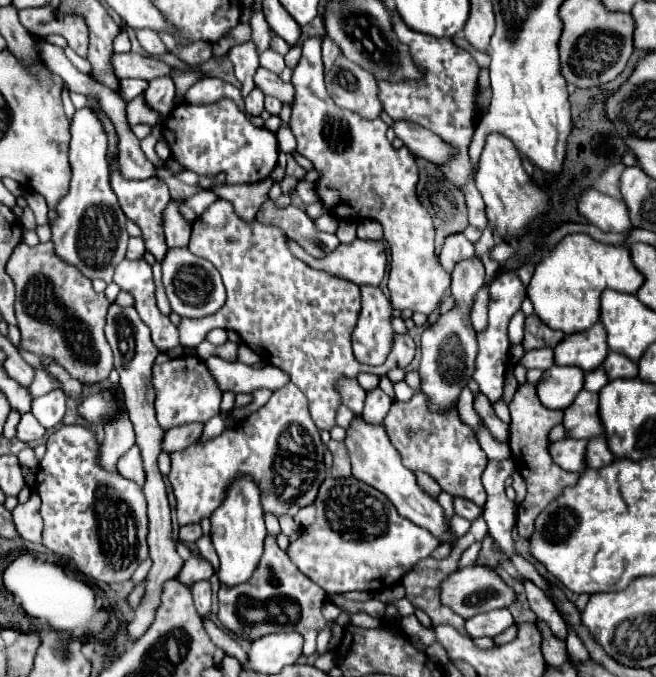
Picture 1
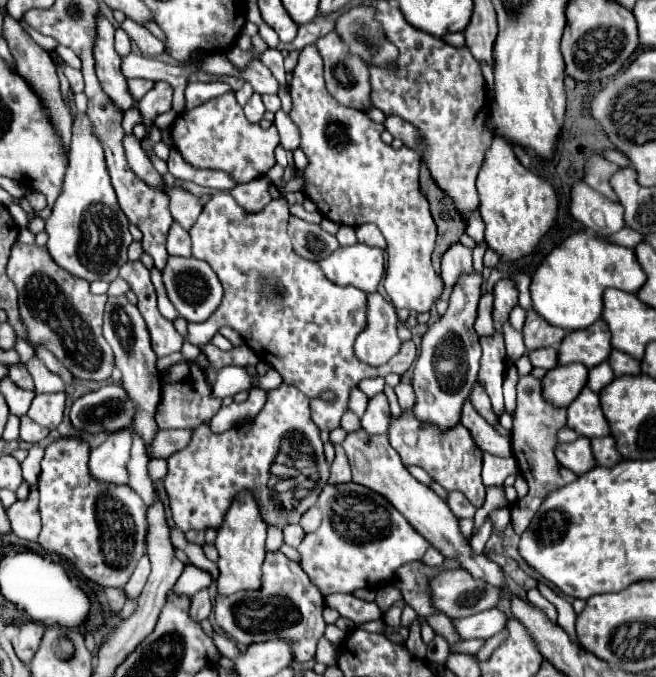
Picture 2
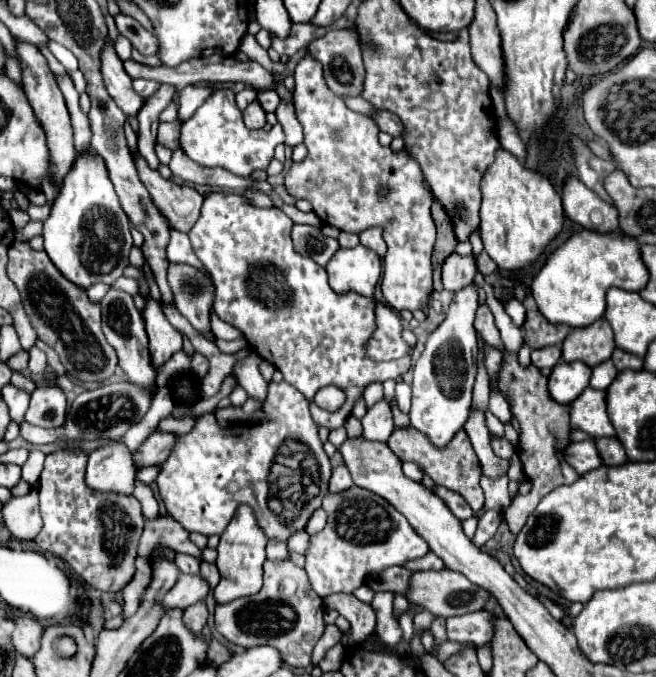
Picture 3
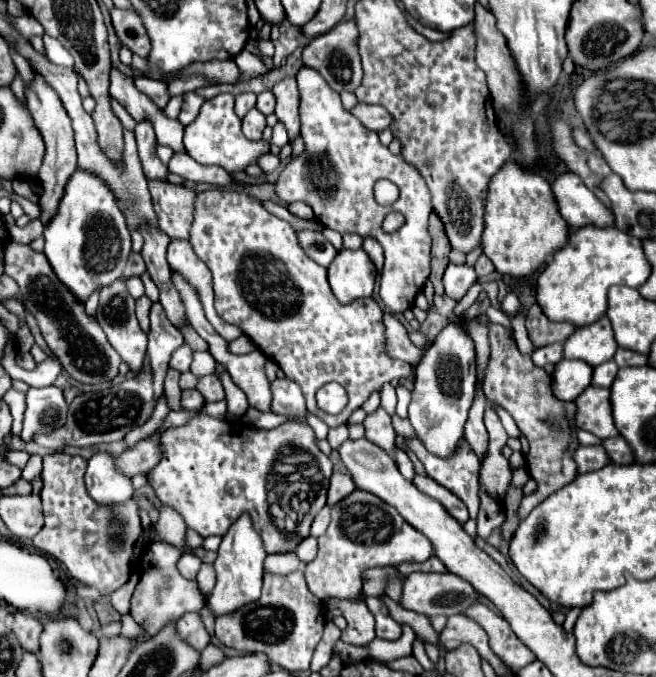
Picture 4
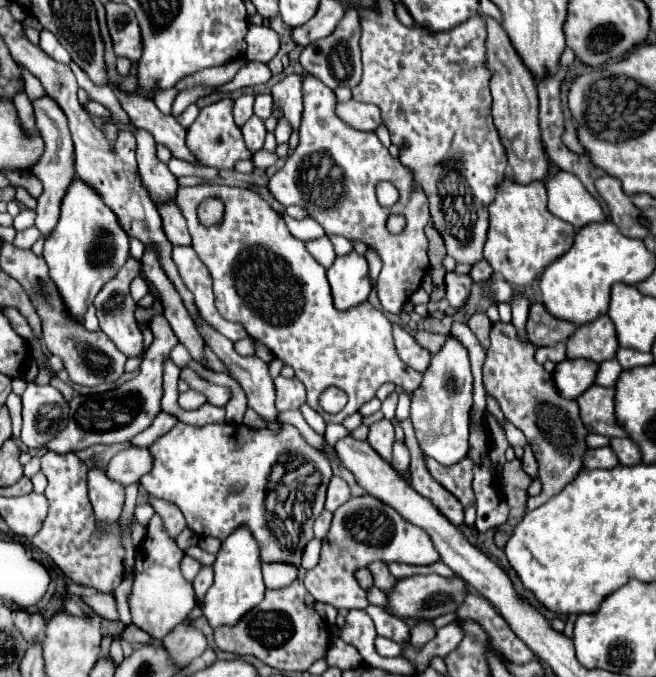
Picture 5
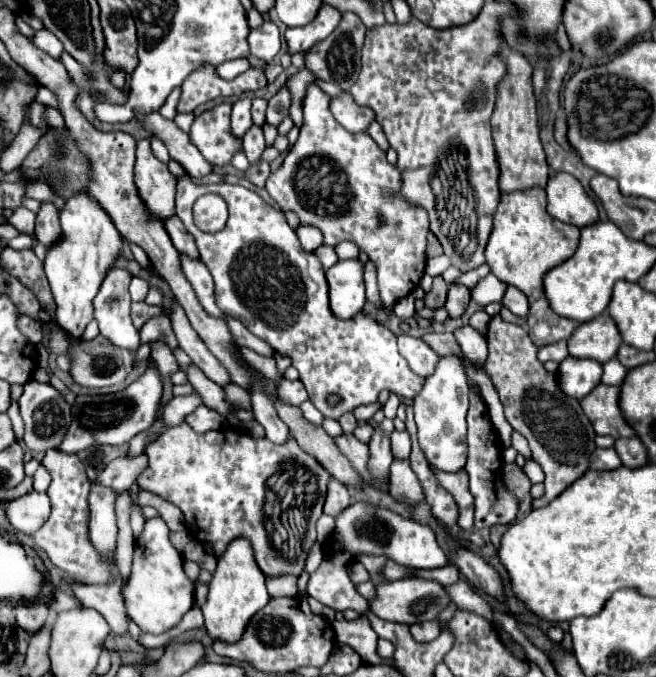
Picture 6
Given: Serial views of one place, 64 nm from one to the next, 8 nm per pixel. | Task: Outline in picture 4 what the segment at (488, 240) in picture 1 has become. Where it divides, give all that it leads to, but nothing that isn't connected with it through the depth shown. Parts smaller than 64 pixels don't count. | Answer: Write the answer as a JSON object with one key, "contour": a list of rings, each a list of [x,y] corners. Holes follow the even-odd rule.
{"contour":[[[490,306],[490,308],[488,308],[488,312],[486,312],[486,316],[488,316],[488,320],[490,320],[490,322],[496,322],[496,324],[502,324],[502,326],[510,328],[510,318],[508,318],[502,310],[498,310],[498,308]]]}

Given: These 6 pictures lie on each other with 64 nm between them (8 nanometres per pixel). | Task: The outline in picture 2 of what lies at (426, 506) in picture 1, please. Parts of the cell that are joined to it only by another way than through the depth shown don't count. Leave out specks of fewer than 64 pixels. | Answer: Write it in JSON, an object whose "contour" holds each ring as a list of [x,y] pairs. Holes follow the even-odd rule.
{"contour":[[[358,430],[346,436],[346,440],[342,442],[342,448],[352,468],[352,482],[382,494],[412,524],[414,530],[418,530],[426,540],[430,540],[432,548],[436,548],[444,558],[458,560],[460,568],[470,572],[470,576],[474,576],[476,580],[484,580],[486,584],[496,586],[500,590],[506,588],[506,578],[502,568],[486,554],[472,552],[468,538],[464,538],[460,532],[458,518],[450,512],[450,508],[446,508],[446,502],[438,494],[434,494],[426,484],[420,484],[418,480],[414,480],[410,472],[406,472],[406,466],[400,462],[398,452],[390,448],[390,442],[386,436],[366,436],[366,432]]]}

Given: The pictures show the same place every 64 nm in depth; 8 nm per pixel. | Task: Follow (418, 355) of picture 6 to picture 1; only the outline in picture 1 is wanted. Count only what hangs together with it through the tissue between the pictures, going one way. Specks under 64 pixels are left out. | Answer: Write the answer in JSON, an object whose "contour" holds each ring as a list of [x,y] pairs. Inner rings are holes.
{"contour":[[[380,288],[362,290],[362,312],[352,334],[352,348],[358,362],[380,366],[386,362],[394,344],[392,304]]]}

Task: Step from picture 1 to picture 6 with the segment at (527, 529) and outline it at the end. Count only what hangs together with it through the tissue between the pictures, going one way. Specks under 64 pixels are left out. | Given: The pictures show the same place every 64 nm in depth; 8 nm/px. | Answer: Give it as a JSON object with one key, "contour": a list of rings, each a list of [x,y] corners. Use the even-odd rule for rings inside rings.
{"contour":[[[494,316],[488,324],[486,332],[488,340],[488,358],[484,368],[500,394],[500,402],[504,404],[506,420],[512,424],[516,432],[520,432],[530,448],[534,460],[542,466],[546,480],[546,494],[540,500],[534,500],[534,508],[540,508],[552,502],[558,494],[562,494],[574,480],[578,480],[590,466],[590,454],[596,450],[594,438],[596,432],[586,418],[580,400],[570,398],[562,392],[558,384],[558,376],[548,372],[542,362],[536,358],[538,346],[530,340],[524,326],[516,326],[504,322],[500,316]]]}

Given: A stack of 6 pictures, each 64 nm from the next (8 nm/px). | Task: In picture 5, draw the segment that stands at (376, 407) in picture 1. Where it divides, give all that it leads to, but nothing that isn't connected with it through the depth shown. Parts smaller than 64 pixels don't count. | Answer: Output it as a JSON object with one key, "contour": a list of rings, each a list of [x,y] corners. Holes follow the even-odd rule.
{"contour":[[[382,418],[380,422],[372,424],[370,434],[368,434],[368,444],[380,454],[382,460],[390,462],[392,444],[394,444],[394,426],[392,426],[392,422]]]}

